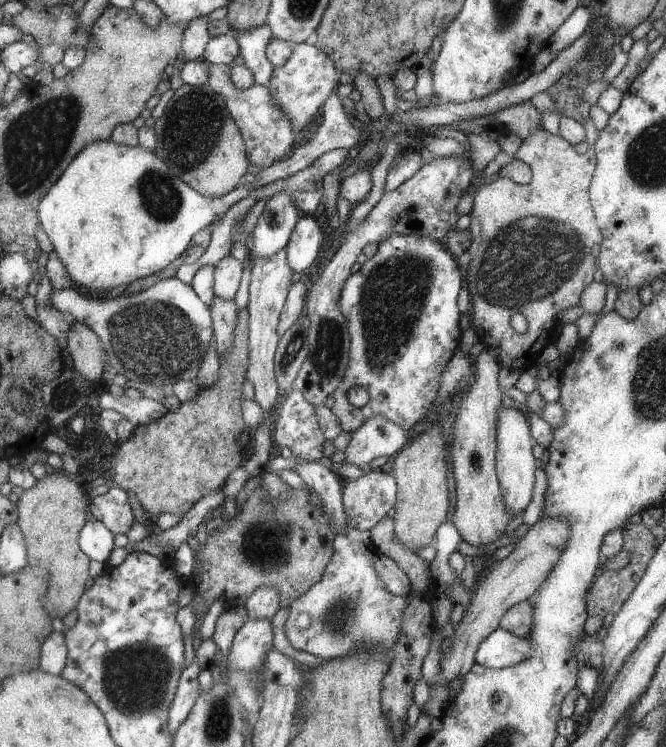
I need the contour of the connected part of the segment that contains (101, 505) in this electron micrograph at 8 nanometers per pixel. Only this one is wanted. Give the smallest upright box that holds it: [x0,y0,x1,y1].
[90,486,134,536]

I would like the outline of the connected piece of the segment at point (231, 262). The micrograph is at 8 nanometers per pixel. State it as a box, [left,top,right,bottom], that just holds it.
[211,256,243,300]

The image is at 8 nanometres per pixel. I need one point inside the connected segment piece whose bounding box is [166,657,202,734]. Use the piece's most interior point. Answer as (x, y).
(188, 688)

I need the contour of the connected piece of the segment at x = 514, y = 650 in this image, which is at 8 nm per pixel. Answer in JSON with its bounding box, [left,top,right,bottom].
[475,628,531,669]

